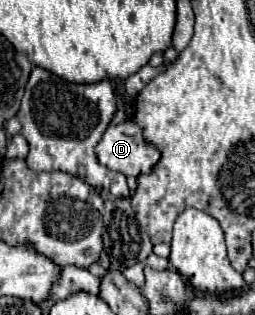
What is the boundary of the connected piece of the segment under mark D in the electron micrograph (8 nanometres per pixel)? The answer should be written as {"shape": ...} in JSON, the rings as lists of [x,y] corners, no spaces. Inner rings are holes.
{"shape":[[[135,122],[109,124],[101,142],[95,146],[99,164],[125,176],[151,172],[159,162],[159,150],[145,142],[141,128]]]}

